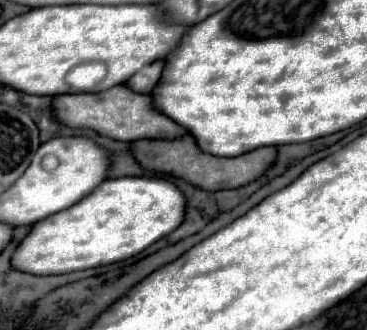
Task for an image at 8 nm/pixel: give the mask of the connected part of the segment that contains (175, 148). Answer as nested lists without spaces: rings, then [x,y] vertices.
[[[181,135],[173,141],[139,139],[139,141],[129,143],[129,149],[131,149],[135,161],[143,169],[153,171],[153,173],[165,173],[165,175],[179,177],[179,179],[189,181],[191,185],[195,185],[203,191],[223,191],[223,189],[243,187],[243,185],[251,183],[253,179],[257,179],[275,161],[275,155],[277,155],[275,147],[261,147],[261,149],[249,151],[249,153],[239,155],[239,157],[223,159],[223,157],[203,153],[191,135]]]

